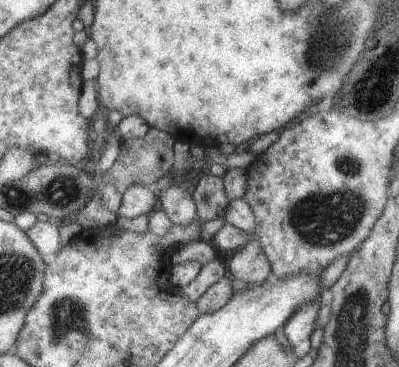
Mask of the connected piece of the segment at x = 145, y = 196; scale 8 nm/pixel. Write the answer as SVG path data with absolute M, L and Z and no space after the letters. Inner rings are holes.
M137 183L126 189L123 205L117 212L119 216L129 219L135 219L139 215L149 217L157 210L159 203L159 195L153 192L151 187Z

